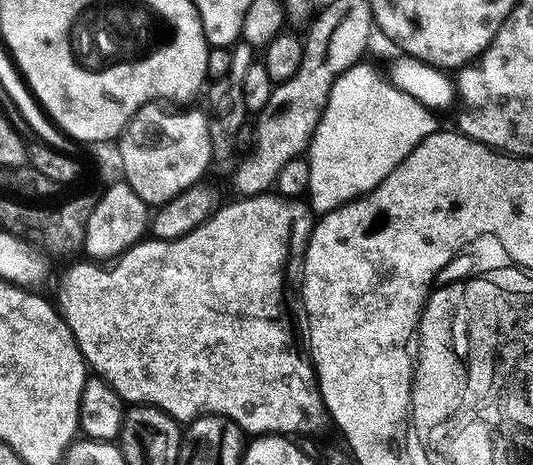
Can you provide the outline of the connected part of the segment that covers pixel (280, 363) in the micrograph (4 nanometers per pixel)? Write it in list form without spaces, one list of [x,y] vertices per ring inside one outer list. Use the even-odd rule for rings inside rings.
[[[262,194],[236,198],[222,203],[207,222],[195,230],[183,234],[183,238],[158,240],[146,238],[134,248],[118,256],[108,266],[97,262],[73,264],[61,276],[61,290],[55,299],[61,317],[67,322],[86,365],[102,380],[113,387],[121,399],[133,406],[152,406],[166,412],[178,422],[192,422],[200,416],[226,416],[235,421],[245,434],[320,434],[325,424],[330,423],[321,391],[317,385],[317,371],[309,356],[307,329],[305,326],[305,304],[301,300],[301,271],[305,251],[313,233],[314,213],[301,198],[290,198],[280,194]]]

